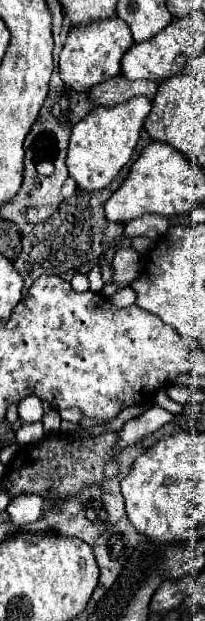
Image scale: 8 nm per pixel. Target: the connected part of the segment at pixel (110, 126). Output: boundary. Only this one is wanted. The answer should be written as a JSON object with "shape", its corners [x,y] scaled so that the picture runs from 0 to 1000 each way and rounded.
{"shape":[[[673,153],[537,176],[459,176],[351,208],[322,266],[380,304],[478,308],[546,295],[546,288],[585,279],[585,272],[634,259],[644,243],[683,224],[702,192],[732,182],[732,172],[741,166],[712,156]]]}

